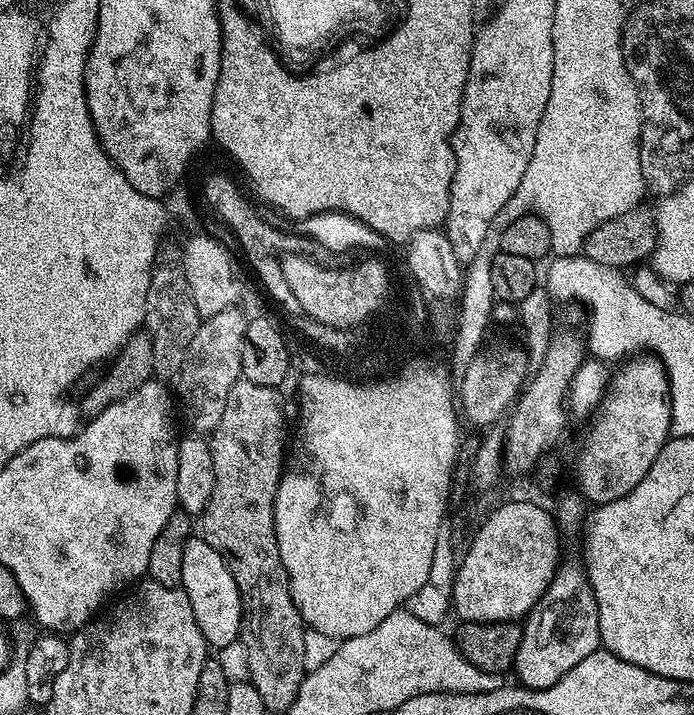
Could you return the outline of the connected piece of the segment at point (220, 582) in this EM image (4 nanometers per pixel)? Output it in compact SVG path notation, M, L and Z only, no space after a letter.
M192 534L182 550L182 576L179 587L184 589L186 598L190 598L190 610L194 610L194 618L198 622L198 630L202 630L202 638L209 649L217 650L239 640L240 624L244 621L243 600L239 596L238 586L234 582L234 574L227 568L222 555L214 550L200 534Z

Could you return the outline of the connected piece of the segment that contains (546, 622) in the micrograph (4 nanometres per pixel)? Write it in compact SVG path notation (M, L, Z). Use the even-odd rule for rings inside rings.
M561 563L548 591L523 621L522 642L518 646L514 673L525 688L549 688L561 680L582 658L598 651L600 628L595 619L584 620L584 612L595 613L596 599L588 573L579 563Z

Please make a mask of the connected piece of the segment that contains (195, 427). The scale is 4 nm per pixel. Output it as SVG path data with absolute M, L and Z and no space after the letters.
M239 307L222 310L222 314L201 319L194 339L190 341L190 350L186 350L186 362L175 381L180 391L180 404L184 407L184 420L196 434L211 434L226 410L226 397L230 386L241 380L242 346L246 342L247 315L240 313Z

